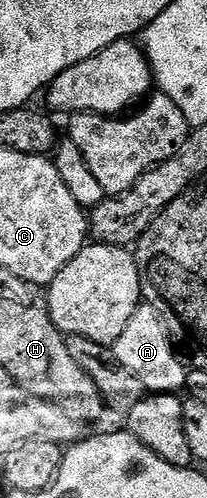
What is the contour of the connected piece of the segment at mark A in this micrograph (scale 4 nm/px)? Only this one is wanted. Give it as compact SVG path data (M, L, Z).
M147 305L137 307L134 317L126 325L126 333L118 337L114 345L118 361L142 381L142 385L152 393L180 393L188 382L188 371L185 364L180 364L176 351L172 348L172 339L168 336L168 327L164 319Z

